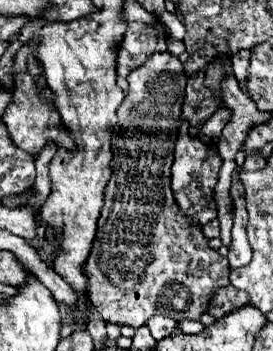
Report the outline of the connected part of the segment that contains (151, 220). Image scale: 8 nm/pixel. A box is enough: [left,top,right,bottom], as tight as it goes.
[85,52,231,326]

